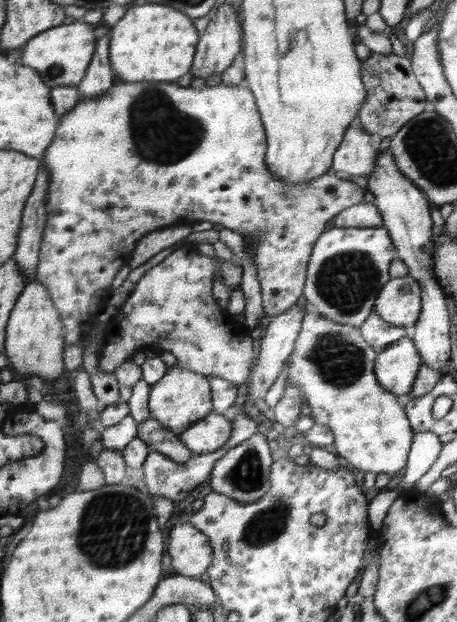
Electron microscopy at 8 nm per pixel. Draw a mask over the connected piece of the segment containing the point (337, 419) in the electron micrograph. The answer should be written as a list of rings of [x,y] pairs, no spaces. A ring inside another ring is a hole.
[[[311,311],[303,317],[300,334],[294,345],[291,356],[287,357],[283,366],[287,374],[285,378],[308,396],[306,404],[312,408],[310,416],[314,424],[331,429],[334,436],[334,452],[345,458],[348,464],[366,473],[385,472],[395,476],[395,472],[399,472],[405,466],[405,462],[408,462],[407,454],[411,452],[415,432],[408,421],[403,400],[385,390],[385,387],[377,382],[376,374],[373,374],[373,364],[376,364],[375,356],[378,351],[365,340],[362,332],[355,326],[333,322]]]

